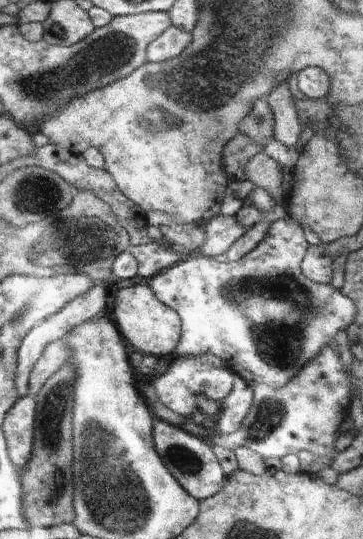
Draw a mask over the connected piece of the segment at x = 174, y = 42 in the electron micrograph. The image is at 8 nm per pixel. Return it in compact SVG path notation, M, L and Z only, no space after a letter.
M170 26L149 43L146 50L146 62L165 62L174 59L187 48L187 45L190 45L192 39L192 32Z

